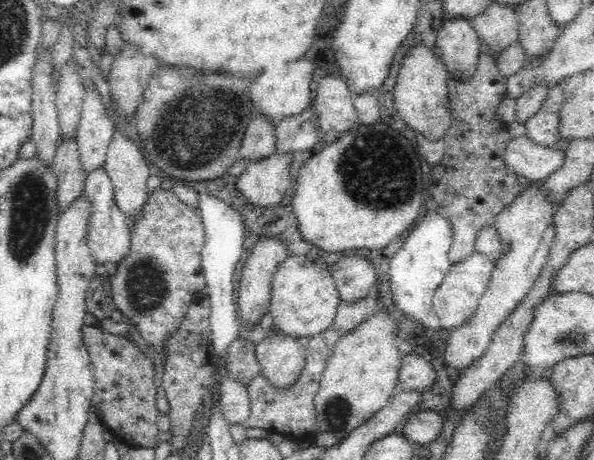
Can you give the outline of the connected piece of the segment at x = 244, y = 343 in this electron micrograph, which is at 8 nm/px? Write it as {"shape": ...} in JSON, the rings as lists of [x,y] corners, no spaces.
{"shape":[[[239,336],[227,351],[228,376],[239,378],[248,385],[248,381],[261,373],[261,364],[257,359],[255,344]]]}

